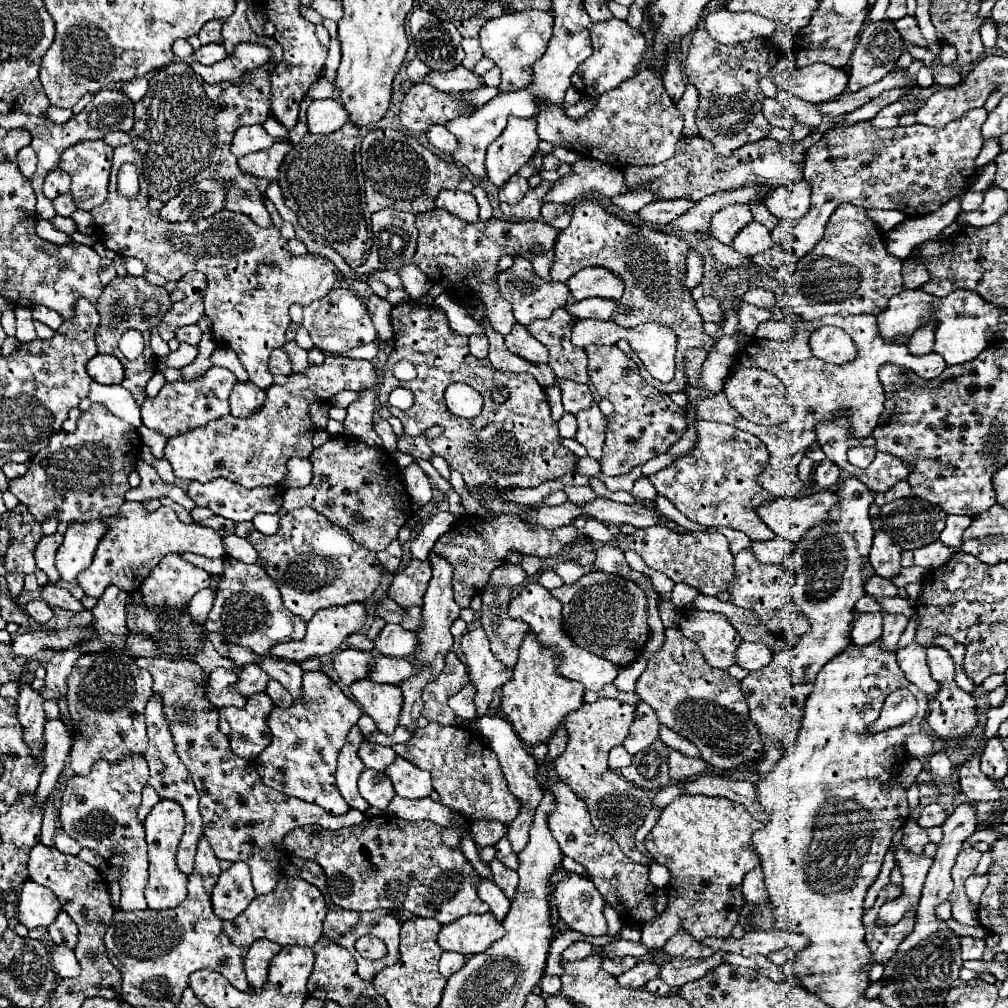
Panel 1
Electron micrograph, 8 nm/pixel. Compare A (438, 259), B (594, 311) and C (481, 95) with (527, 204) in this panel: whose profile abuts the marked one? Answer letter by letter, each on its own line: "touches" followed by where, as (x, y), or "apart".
A: touches (520, 221)
B: apart
C: apart

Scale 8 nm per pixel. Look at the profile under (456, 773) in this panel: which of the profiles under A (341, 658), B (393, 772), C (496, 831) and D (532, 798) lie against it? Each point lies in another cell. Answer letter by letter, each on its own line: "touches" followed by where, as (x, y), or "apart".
A: apart
B: touches (418, 768)
C: touches (491, 819)
D: touches (501, 771)

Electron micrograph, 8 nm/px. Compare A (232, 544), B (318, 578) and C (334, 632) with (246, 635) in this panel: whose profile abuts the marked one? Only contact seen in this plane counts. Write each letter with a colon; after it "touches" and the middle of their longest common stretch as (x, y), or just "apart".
A: touches (240, 560)
B: touches (280, 594)
C: touches (287, 641)

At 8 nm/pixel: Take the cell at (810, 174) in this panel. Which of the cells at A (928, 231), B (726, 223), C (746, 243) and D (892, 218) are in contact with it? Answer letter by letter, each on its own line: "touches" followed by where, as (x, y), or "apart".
A: touches (935, 211)
B: apart
C: touches (768, 248)
D: touches (887, 209)

